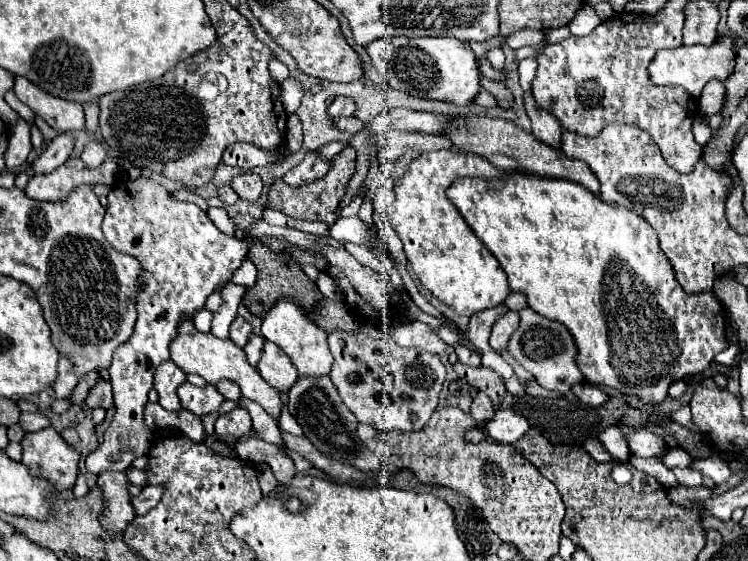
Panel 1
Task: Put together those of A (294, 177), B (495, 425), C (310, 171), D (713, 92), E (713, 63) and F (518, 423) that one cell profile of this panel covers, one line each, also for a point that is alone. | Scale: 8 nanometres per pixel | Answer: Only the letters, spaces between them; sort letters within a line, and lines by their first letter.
A C
B F
D
E

